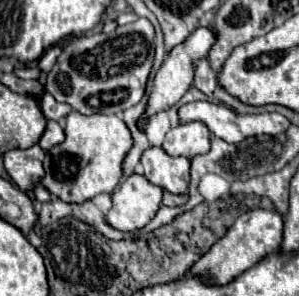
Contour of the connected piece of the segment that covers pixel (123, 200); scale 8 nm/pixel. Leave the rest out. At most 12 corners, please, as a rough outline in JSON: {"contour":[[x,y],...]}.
{"contour":[[131,175],[115,189],[105,221],[143,229],[161,207],[161,187]]}

